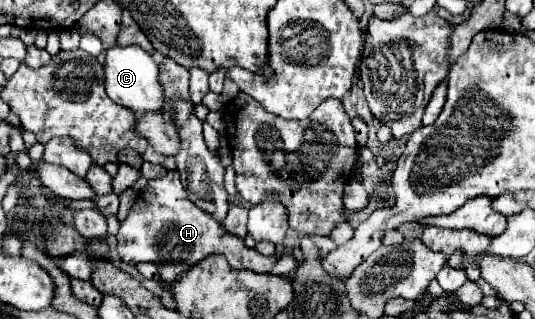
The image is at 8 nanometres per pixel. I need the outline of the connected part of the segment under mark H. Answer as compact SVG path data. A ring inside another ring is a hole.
M169 171L161 179L153 179L137 197L121 229L117 233L117 251L119 257L137 265L141 261L151 261L159 265L159 273L167 283L173 283L177 275L185 273L191 265L199 263L211 253L223 253L231 267L235 269L253 269L257 273L267 273L279 261L279 255L261 255L257 249L251 249L243 243L241 237L229 233L223 223L219 223L207 211L199 211L195 203L189 201L185 187L179 181L179 171ZM161 263L183 263L183 269L163 269Z

